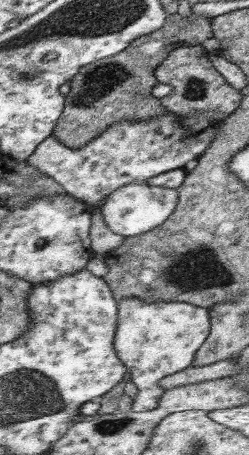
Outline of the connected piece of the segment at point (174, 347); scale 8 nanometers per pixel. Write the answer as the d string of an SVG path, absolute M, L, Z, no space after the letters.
M142 298L119 300L122 302L122 314L112 345L122 363L129 367L132 383L138 389L131 410L154 410L163 393L160 383L171 374L189 368L195 360L196 351L206 341L210 333L209 309L187 302L145 302Z

